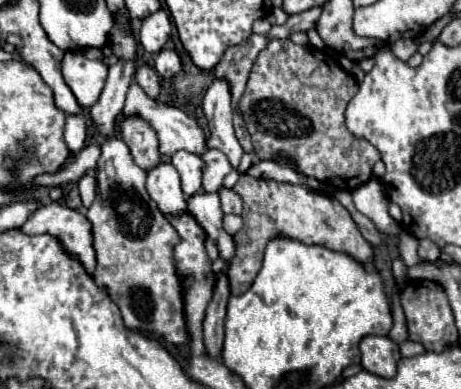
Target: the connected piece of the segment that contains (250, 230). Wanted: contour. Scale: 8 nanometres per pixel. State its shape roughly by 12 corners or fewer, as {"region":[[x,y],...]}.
{"region":[[241,175],[243,229],[227,273],[251,287],[265,245],[291,237],[361,263],[351,213],[319,189]]}

